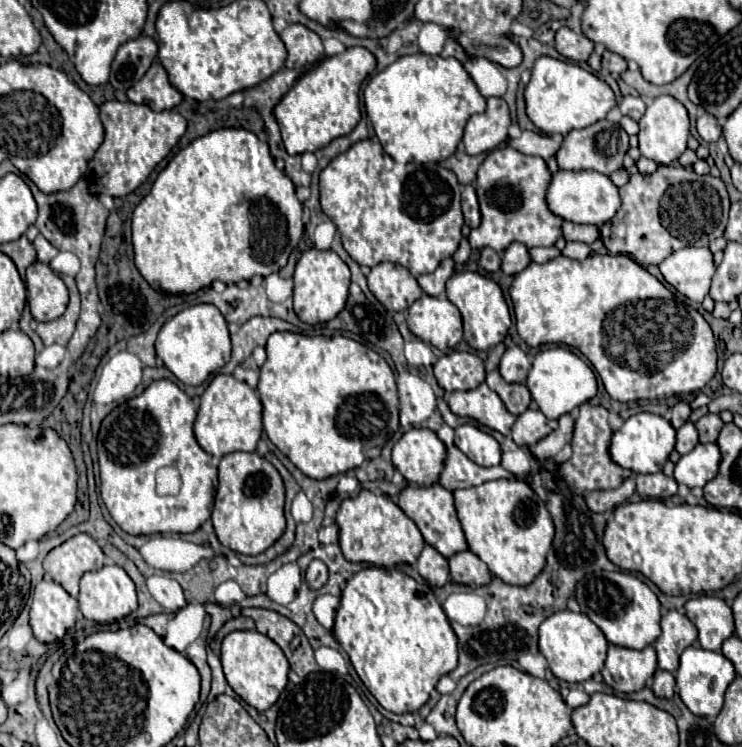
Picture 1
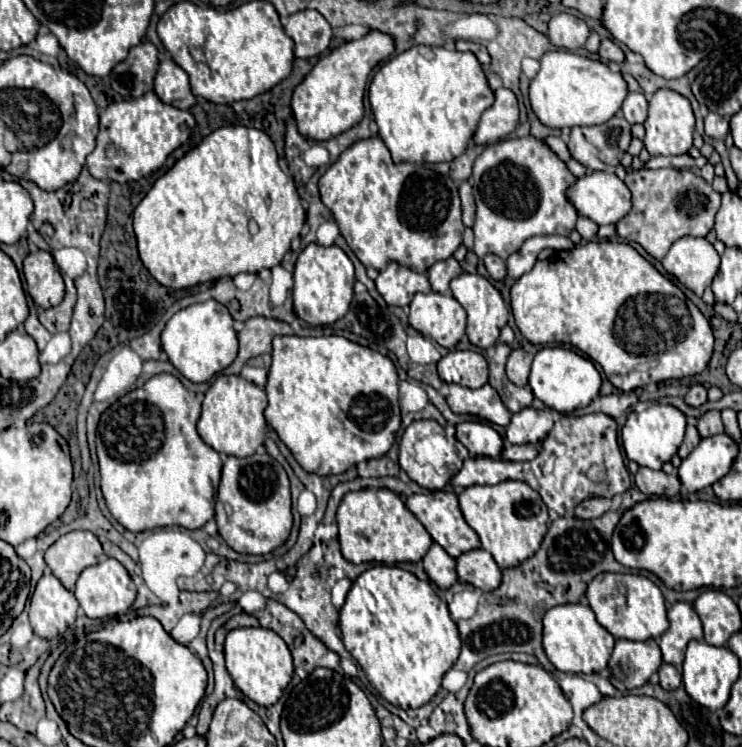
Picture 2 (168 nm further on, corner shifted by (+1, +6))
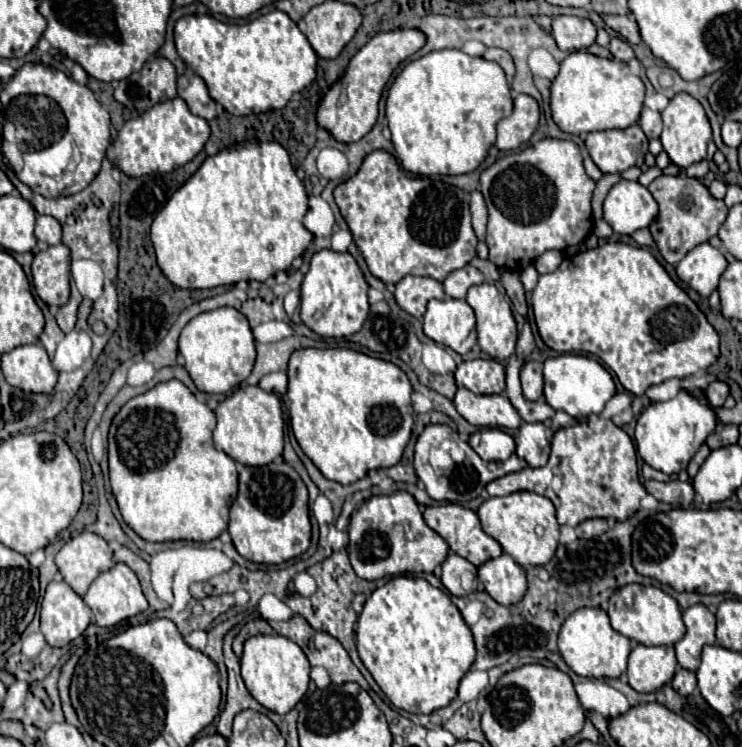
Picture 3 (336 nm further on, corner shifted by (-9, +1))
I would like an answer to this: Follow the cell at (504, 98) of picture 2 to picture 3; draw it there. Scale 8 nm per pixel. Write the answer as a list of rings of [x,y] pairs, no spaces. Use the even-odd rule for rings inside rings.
[[[518,94],[514,98],[514,112],[498,122],[496,148],[502,152],[516,150],[530,140],[540,122],[538,102],[528,94]]]

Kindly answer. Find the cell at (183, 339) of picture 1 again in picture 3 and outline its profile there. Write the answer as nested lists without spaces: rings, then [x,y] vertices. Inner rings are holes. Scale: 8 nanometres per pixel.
[[[216,308],[192,318],[180,334],[180,354],[196,388],[210,394],[226,394],[244,382],[256,362],[254,336],[244,314],[236,308]]]

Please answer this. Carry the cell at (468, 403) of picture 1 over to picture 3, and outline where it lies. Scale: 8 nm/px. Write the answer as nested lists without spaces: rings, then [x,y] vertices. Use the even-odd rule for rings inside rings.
[[[458,388],[454,396],[454,406],[464,420],[474,426],[500,426],[500,428],[518,428],[522,418],[512,406],[508,396],[478,396],[466,388]]]

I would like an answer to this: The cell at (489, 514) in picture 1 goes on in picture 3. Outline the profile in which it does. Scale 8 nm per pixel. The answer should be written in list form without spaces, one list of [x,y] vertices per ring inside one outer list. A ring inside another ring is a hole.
[[[514,492],[514,494],[508,494],[508,496],[500,496],[500,498],[488,498],[480,506],[478,516],[480,516],[484,532],[490,534],[492,538],[496,538],[500,542],[500,546],[504,548],[504,552],[510,554],[524,568],[542,566],[556,552],[560,526],[556,522],[554,504],[548,498],[540,496],[540,494]],[[538,526],[544,528],[542,534],[536,534]]]

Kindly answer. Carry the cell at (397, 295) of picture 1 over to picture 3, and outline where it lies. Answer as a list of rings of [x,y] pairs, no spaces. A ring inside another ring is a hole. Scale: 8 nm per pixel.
[[[406,276],[402,282],[396,284],[394,290],[394,298],[398,302],[398,306],[412,314],[414,318],[422,320],[424,312],[426,312],[426,304],[428,300],[436,298],[436,300],[444,300],[444,288],[442,282],[434,280],[434,278],[422,278],[422,276]]]

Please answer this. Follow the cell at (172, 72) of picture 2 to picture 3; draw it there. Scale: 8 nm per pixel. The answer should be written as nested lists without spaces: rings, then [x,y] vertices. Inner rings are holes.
[[[196,74],[180,76],[178,78],[178,96],[190,106],[190,110],[196,116],[202,116],[206,120],[216,118],[216,102],[210,98],[208,86],[200,76],[196,76]]]

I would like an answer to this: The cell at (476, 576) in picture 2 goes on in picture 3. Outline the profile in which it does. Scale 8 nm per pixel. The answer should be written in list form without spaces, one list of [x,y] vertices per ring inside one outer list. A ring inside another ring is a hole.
[[[508,554],[482,564],[478,568],[478,576],[486,592],[502,606],[520,602],[528,590],[526,570]]]

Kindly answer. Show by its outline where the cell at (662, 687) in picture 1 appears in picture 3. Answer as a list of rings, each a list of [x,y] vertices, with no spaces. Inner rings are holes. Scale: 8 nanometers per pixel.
[[[678,666],[676,674],[674,674],[674,680],[672,680],[672,686],[674,686],[674,690],[676,690],[678,694],[688,696],[688,694],[692,694],[694,688],[696,688],[696,674],[690,672],[690,670],[686,670],[686,668],[680,668],[680,666]]]

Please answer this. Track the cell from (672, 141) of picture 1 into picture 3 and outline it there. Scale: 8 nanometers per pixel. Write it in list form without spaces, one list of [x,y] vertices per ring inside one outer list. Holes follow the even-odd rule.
[[[676,94],[670,104],[662,110],[662,122],[664,122],[664,130],[662,130],[662,144],[664,150],[668,152],[670,160],[676,166],[688,168],[690,164],[696,164],[700,160],[706,158],[706,144],[712,138],[712,128],[710,122],[706,118],[706,112],[702,108],[700,102],[696,102],[696,98],[692,98],[690,94]]]

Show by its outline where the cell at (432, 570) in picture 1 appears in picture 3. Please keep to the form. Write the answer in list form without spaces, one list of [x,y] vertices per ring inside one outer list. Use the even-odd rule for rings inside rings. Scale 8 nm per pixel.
[[[450,552],[448,558],[442,564],[442,576],[440,576],[440,580],[442,580],[442,584],[446,586],[446,590],[450,594],[454,594],[454,596],[466,596],[468,592],[472,592],[468,588],[464,588],[464,582],[462,582],[462,576],[466,572],[470,572],[470,574],[476,576],[476,566],[470,564],[466,558]]]

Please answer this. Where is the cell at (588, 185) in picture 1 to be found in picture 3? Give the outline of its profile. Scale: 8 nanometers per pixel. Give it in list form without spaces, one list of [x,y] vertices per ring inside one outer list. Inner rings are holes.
[[[620,180],[604,200],[604,220],[618,234],[634,234],[658,218],[658,202],[640,182]]]

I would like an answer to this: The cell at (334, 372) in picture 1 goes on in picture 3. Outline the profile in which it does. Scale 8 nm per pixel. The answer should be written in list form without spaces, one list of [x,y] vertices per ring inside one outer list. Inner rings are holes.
[[[302,348],[290,356],[288,364],[288,410],[294,436],[302,452],[328,478],[340,484],[352,484],[368,470],[390,468],[400,462],[412,436],[412,386],[408,376],[392,362],[366,356],[348,348]]]

